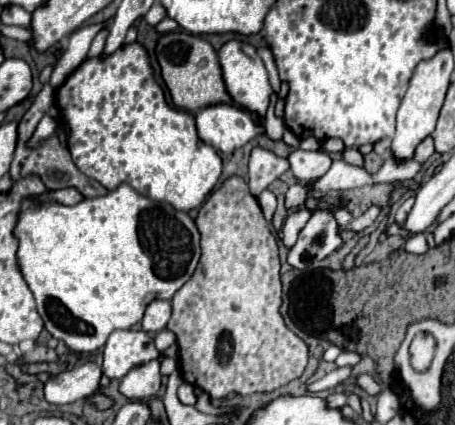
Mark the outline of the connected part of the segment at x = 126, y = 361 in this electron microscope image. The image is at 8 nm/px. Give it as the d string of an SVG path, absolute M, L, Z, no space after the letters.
M124 329L124 331L114 331L106 345L104 345L104 363L102 363L102 369L104 369L104 375L110 377L110 379L122 379L130 369L138 367L138 365L144 365L146 361L152 361L152 359L158 359L160 357L160 351L156 349L152 337L142 331L142 329Z

